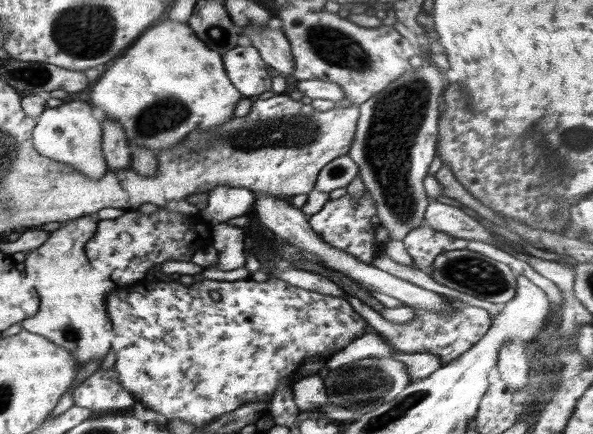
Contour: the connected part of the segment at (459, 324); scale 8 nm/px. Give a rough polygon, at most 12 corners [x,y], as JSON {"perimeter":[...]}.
{"perimeter":[[344,299],[400,353],[433,353],[443,364],[476,346],[490,313],[415,309],[404,324],[360,299]]}

